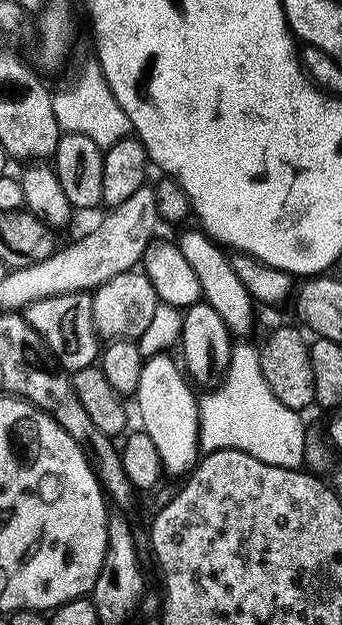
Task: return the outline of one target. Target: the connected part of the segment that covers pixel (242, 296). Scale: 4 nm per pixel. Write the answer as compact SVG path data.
M197 228L185 231L180 238L177 238L177 245L181 256L185 256L185 261L192 266L201 284L202 301L211 306L213 312L217 312L217 316L221 316L225 328L232 336L247 336L245 334L255 326L257 306L245 288L245 284L237 280L237 272L233 272L230 257L210 237Z

